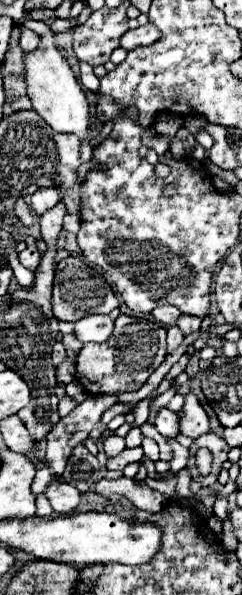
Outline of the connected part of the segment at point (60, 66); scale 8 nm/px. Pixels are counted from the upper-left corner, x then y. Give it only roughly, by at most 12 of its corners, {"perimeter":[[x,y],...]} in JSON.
{"perimeter":[[46,31],[24,57],[34,111],[82,141],[92,159],[90,103]]}

